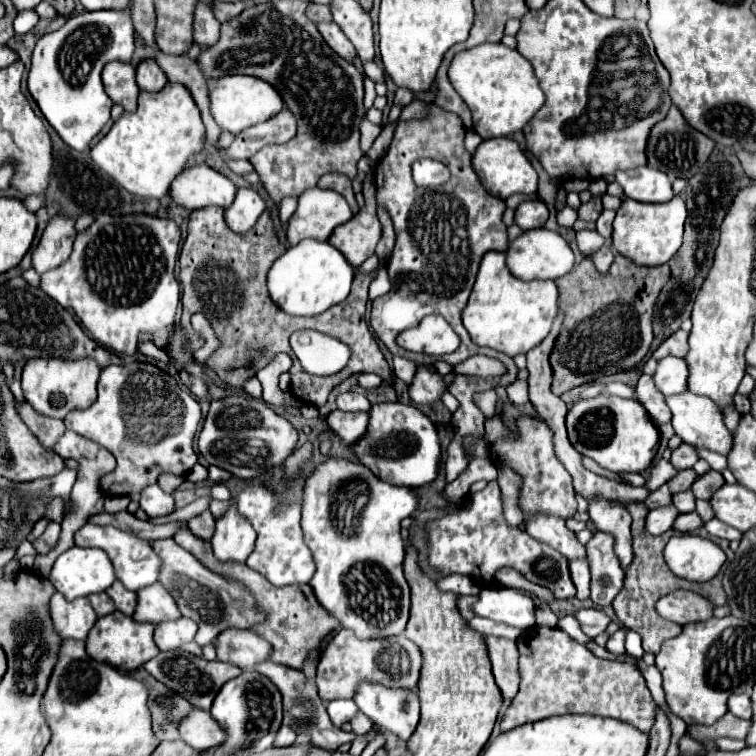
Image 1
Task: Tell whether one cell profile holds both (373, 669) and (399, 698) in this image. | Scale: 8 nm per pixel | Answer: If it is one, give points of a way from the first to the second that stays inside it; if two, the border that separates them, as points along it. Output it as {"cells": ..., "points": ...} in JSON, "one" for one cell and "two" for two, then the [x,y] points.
{"cells":"two","points":[[353,699],[355,690],[357,690],[357,684],[361,680],[376,681],[376,683],[383,686],[387,685],[391,688],[416,689]]}

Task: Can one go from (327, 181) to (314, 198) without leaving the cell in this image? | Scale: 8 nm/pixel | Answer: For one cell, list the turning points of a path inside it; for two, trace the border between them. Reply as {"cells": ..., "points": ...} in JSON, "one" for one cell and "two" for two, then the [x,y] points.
{"cells":"two","points":[[317,186],[327,190],[333,189],[341,193],[346,198],[353,214]]}

